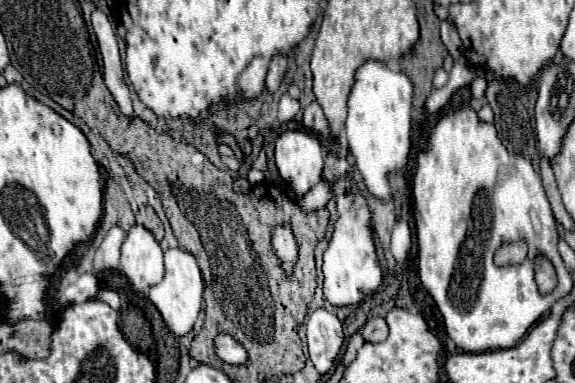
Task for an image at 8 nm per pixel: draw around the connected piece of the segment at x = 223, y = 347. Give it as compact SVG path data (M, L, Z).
M218 335L216 337L216 353L222 361L230 363L230 365L242 365L246 361L246 349L236 343L230 335Z

